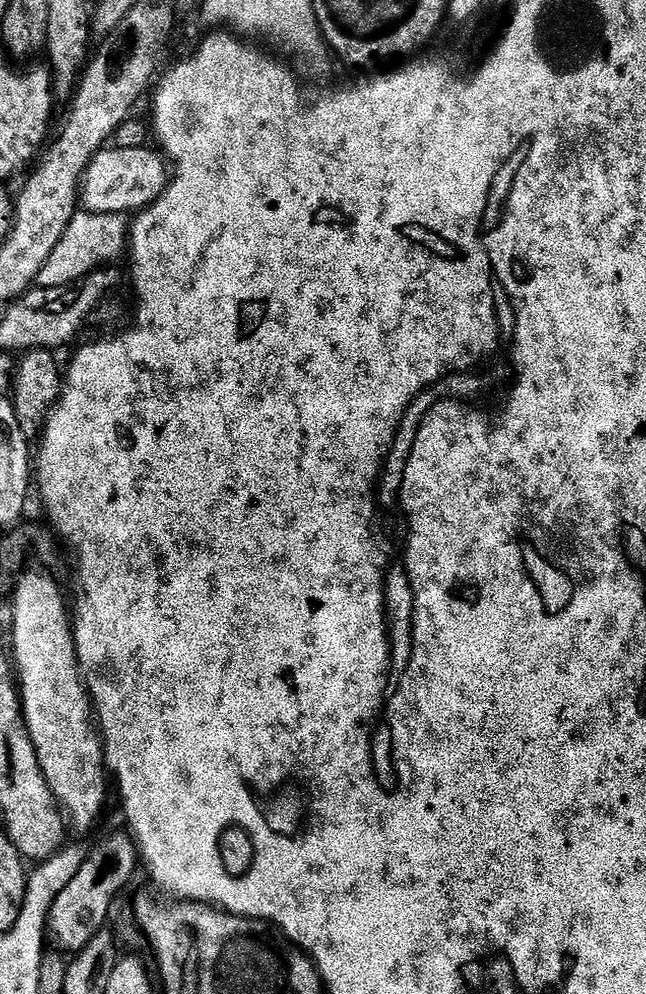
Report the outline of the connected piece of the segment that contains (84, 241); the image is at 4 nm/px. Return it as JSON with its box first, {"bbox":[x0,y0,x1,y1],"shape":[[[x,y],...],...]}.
{"bbox":[39,210,130,288],"shape":[[[87,210],[77,211],[75,218],[66,226],[66,234],[62,234],[62,242],[54,246],[54,254],[46,258],[46,266],[42,266],[39,287],[63,288],[73,282],[79,282],[85,276],[97,271],[107,260],[116,260],[125,255],[130,244],[130,220],[127,215],[98,214]]]}

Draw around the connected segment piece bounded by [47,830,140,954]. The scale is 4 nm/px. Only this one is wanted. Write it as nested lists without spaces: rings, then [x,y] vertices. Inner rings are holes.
[[[121,830],[112,836],[100,848],[100,853],[89,855],[88,861],[78,870],[74,878],[70,878],[70,886],[54,898],[52,909],[48,915],[47,931],[56,939],[55,947],[64,954],[77,954],[87,947],[88,943],[105,931],[108,915],[112,912],[112,903],[118,894],[132,880],[136,868],[140,866],[139,852],[136,842],[127,831]]]

